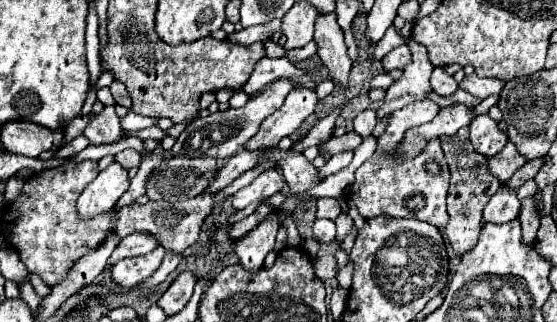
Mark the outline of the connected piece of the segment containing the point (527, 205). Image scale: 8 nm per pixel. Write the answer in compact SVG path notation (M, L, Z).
M534 196L522 200L522 210L520 210L520 224L522 224L522 242L526 246L534 246L536 242L536 232L538 232L538 226L540 226L540 216L538 216L538 210L534 208L534 204L538 204L538 200Z

